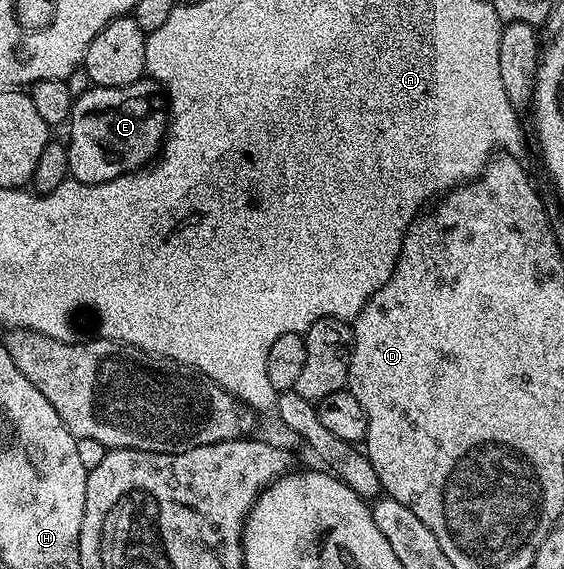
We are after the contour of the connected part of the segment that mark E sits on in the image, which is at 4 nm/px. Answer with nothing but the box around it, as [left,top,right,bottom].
[66,77,169,183]

